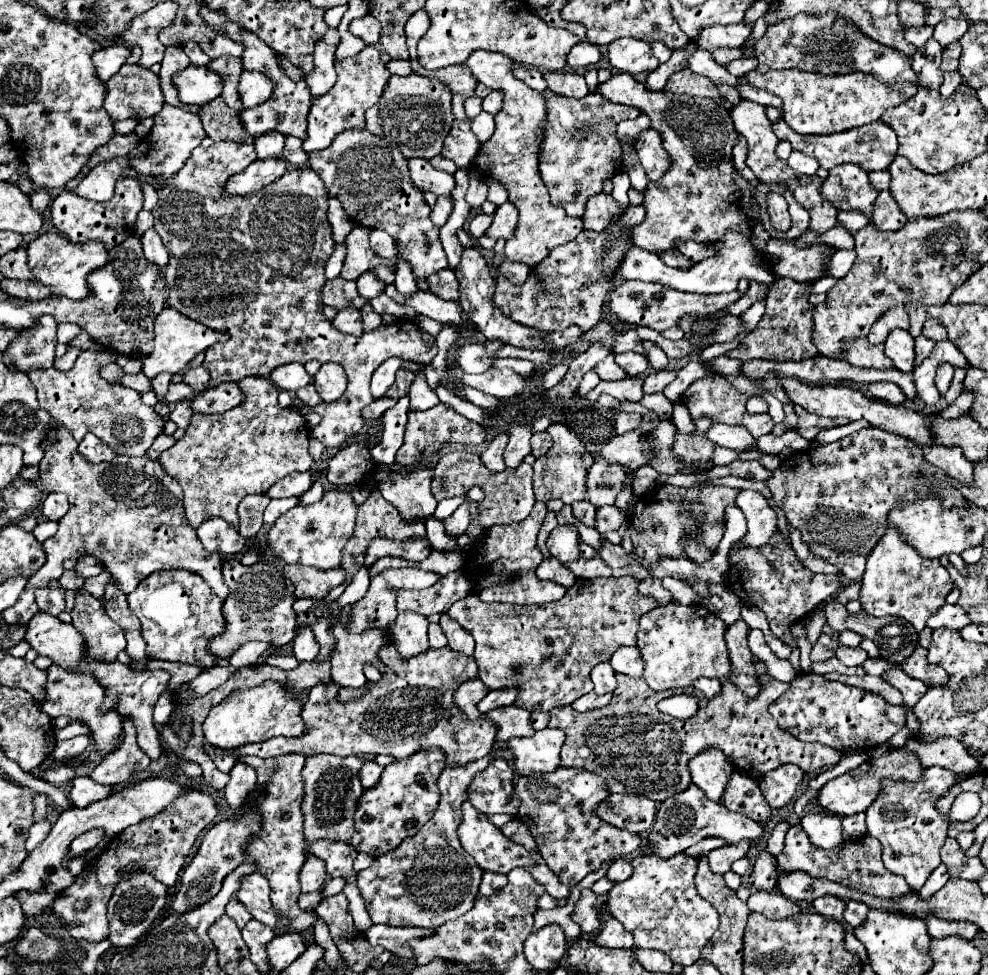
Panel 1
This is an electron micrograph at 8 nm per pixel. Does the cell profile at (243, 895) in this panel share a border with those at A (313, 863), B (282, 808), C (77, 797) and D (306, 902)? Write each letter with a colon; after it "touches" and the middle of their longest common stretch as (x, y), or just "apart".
A: apart
B: touches (271, 900)
C: apart
D: apart

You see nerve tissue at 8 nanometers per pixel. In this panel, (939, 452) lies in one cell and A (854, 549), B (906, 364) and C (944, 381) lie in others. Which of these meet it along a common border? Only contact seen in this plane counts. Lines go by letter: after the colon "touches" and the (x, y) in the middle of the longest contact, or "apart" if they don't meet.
A: touches (922, 454)
B: apart
C: apart

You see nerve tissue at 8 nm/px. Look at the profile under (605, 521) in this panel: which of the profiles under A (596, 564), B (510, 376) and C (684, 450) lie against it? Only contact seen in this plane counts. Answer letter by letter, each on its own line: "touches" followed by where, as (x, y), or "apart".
A: apart
B: apart
C: apart

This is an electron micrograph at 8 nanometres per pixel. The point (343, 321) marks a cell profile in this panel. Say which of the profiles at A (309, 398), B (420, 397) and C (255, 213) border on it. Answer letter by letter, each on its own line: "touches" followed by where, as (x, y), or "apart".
A: apart
B: apart
C: touches (345, 332)

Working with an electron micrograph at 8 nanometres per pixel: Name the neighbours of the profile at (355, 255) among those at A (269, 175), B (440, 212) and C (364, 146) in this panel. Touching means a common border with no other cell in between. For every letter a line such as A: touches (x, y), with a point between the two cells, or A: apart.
A: apart
B: apart
C: touches (362, 226)

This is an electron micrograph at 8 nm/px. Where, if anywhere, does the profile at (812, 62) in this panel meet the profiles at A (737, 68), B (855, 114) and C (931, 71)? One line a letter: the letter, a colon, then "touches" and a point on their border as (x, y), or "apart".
A: touches (756, 62)
B: touches (837, 74)
C: touches (913, 70)

